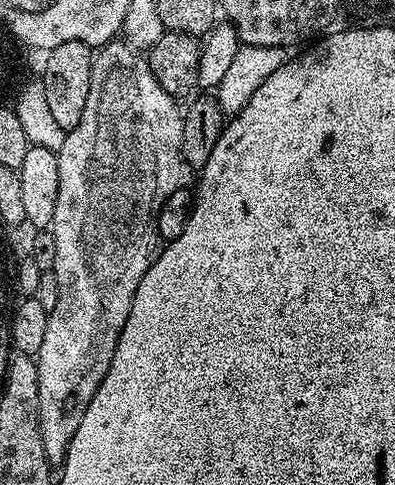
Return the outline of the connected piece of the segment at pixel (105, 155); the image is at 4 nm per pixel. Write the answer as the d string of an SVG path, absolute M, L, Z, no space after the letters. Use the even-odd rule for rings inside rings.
M114 38L108 44L102 44L96 49L93 57L93 65L91 66L91 82L89 83L89 93L87 94L87 106L83 106L83 118L79 118L79 126L72 128L70 132L65 133L65 141L63 146L57 153L57 161L59 162L59 198L55 198L55 218L51 225L51 231L55 238L55 262L51 271L55 274L55 282L57 283L57 297L55 298L55 310L49 312L47 318L47 331L43 337L43 346L39 346L35 357L37 362L37 373L39 374L39 410L37 418L39 420L39 434L43 442L43 450L45 457L49 460L50 465L57 466L65 459L65 451L71 442L71 438L75 438L75 430L79 430L79 422L83 422L83 414L87 410L87 406L91 402L91 398L95 394L95 390L103 382L103 378L107 374L107 370L111 366L111 358L115 358L115 346L119 342L119 334L123 330L123 326L127 322L127 314L131 314L131 302L135 298L135 290L139 290L139 282L143 278L143 274L147 274L147 270L151 270L151 266L155 262L155 258L160 256L163 247L163 239L161 240L161 224L157 219L161 216L161 207L168 202L173 196L173 191L181 184L181 168L183 169L183 161L181 159L181 143L183 142L183 108L182 105L171 94L167 94L167 90L163 90L163 86L159 86L159 82L155 78L155 74L151 74L151 66L148 59L138 49L133 48L121 38Z

